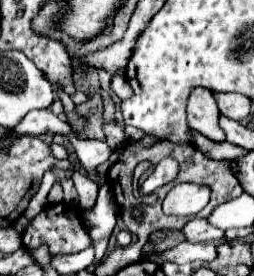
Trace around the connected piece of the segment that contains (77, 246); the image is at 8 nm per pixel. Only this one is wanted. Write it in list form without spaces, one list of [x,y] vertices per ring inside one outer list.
[[[46,206],[24,230],[22,242],[36,250],[46,242],[50,256],[72,254],[90,246],[90,238],[76,206]]]

